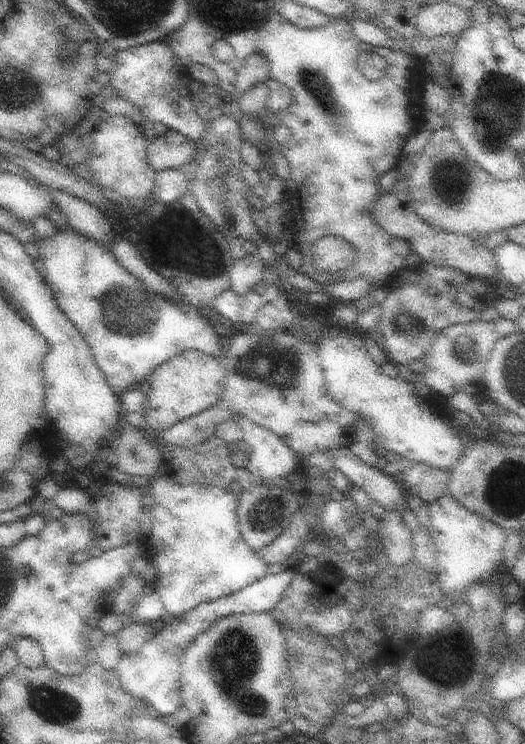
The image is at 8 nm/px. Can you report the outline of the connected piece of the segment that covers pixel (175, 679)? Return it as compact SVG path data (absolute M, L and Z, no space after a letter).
M291 566L287 572L279 572L279 574L267 574L261 580L257 580L251 586L245 586L239 592L233 592L225 598L207 602L207 604L199 604L197 608L181 614L181 616L171 616L165 620L165 626L161 630L157 630L157 634L147 640L141 648L139 654L129 656L123 654L119 658L119 664L115 666L115 674L121 682L121 686L133 694L135 698L139 698L141 702L147 702L161 718L163 716L171 716L175 712L179 712L183 708L183 698L181 698L181 658L187 650L187 646L197 640L197 636L201 632L205 632L207 628L213 628L213 624L221 618L233 616L233 614L261 614L261 612L271 612L273 606L281 600L281 596L285 594L287 586L291 584L295 574L295 568Z

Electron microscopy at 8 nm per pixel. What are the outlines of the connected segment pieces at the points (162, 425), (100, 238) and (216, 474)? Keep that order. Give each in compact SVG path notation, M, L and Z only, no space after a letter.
M185 350L173 356L171 360L163 362L159 368L155 368L149 378L149 384L151 384L151 392L147 396L143 416L149 432L153 434L159 430L167 430L215 406L223 396L225 368L223 368L223 362L219 362L209 354L197 352L197 350Z
M47 188L47 192L53 196L53 202L57 204L59 212L65 216L65 220L73 232L95 240L97 246L111 252L111 248L113 248L111 244L115 240L113 240L113 232L111 232L111 226L105 218L105 214L101 214L93 204L89 204L83 198L77 198L65 190Z
M211 436L207 438L205 442L193 446L193 448L179 448L179 446L169 446L165 444L161 448L161 460L163 460L163 466L161 466L161 474L165 474L169 480L177 482L179 486L185 486L185 484L197 484L197 486L219 486L219 488L229 488L231 480L233 478L233 464L229 462L229 456L227 456L227 448L225 444Z

